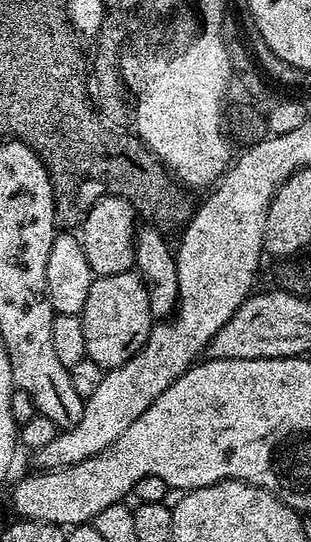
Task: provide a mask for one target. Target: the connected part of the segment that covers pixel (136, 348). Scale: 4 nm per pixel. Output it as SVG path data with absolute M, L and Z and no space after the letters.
M135 270L93 278L82 312L86 357L90 361L105 369L121 367L123 363L130 361L130 357L139 353L153 326L154 317L150 313L148 291Z

